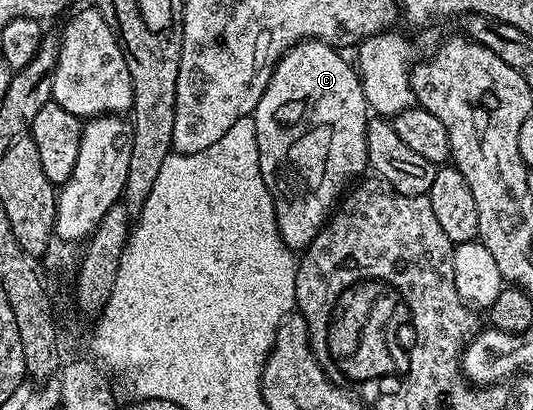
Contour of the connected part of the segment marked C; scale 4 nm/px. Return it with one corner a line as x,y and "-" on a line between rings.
303,40
299,44
295,44
282,58
275,64
275,69
271,72
271,77
267,83
265,94
261,94
261,102
257,102
253,117
256,124
257,150
260,151
260,170
263,175
265,185
268,186
269,194
276,208
277,230
284,242
292,250
302,250
310,246
313,238
317,238
319,229
327,223
332,215
333,209
336,207
337,201
340,199
341,193
348,187
354,176
362,177
367,163
367,122
369,119
369,109
365,102
365,94
363,87
359,81
358,71
343,56
338,56
336,49
329,44
322,44
319,40

